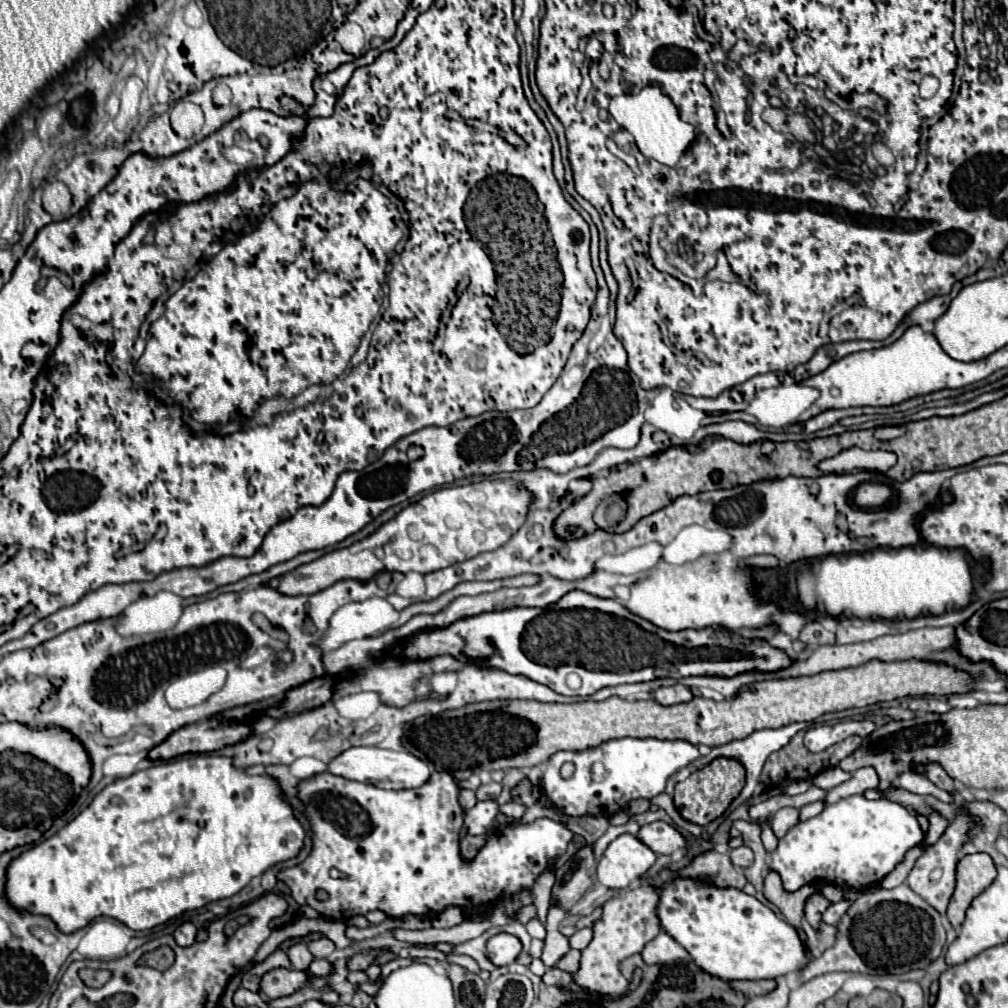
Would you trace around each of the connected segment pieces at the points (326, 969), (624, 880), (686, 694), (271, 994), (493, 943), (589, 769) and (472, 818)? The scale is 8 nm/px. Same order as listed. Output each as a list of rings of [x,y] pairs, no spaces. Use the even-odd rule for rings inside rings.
[[[316,958],[312,964],[310,964],[310,974],[314,974],[314,976],[328,976],[328,974],[332,974],[332,970],[334,970],[334,966],[332,966],[332,962],[330,960],[324,960],[324,958]]]
[[[622,834],[610,842],[598,860],[596,878],[608,888],[622,890],[628,888],[632,880],[646,874],[654,862],[656,854],[648,846],[642,846],[632,834]]]
[[[674,684],[674,686],[658,688],[654,698],[658,702],[662,702],[664,706],[670,706],[670,704],[680,704],[680,702],[690,702],[692,700],[692,692],[684,684]]]
[[[286,968],[270,970],[260,980],[260,992],[268,998],[282,998],[294,994],[298,988],[302,988],[308,980],[306,972],[290,972]]]
[[[496,934],[488,940],[488,946],[486,946],[486,956],[496,966],[512,964],[520,952],[522,952],[522,944],[512,934]]]
[[[616,738],[606,740],[596,748],[580,752],[556,752],[548,758],[540,788],[552,806],[566,816],[586,816],[602,814],[612,816],[628,806],[636,798],[654,798],[664,792],[666,780],[696,760],[700,756],[698,748],[686,740],[658,740],[658,738]],[[574,762],[576,770],[570,778],[560,776],[560,764]]]
[[[484,800],[476,802],[474,808],[466,810],[464,816],[464,826],[468,834],[484,834],[492,826],[492,820],[498,814],[498,802],[496,800]]]

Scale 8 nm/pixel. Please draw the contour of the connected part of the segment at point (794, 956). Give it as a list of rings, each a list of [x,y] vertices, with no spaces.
[[[674,878],[660,890],[658,918],[662,928],[690,952],[690,956],[694,958],[694,962],[698,962],[698,966],[702,966],[702,970],[722,980],[778,978],[788,972],[802,970],[810,960],[810,948],[800,940],[798,930],[742,890],[718,890],[692,878]]]

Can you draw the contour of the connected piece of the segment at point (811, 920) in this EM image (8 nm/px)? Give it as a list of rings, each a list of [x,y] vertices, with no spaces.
[[[814,892],[808,900],[806,900],[806,906],[804,906],[804,916],[808,920],[808,924],[812,928],[818,928],[820,924],[820,918],[822,918],[822,912],[830,906],[830,900],[824,898],[822,892]]]

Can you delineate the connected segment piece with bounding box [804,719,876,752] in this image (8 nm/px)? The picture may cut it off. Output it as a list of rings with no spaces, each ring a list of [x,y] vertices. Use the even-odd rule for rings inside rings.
[[[847,719],[844,722],[841,721],[832,724],[832,726],[826,726],[826,724],[824,724],[824,726],[816,725],[804,734],[804,746],[806,746],[810,752],[822,752],[822,750],[826,750],[828,746],[832,746],[832,744],[836,744],[836,742],[842,742],[844,738],[848,738],[848,736],[852,736],[852,734],[866,736],[866,734],[870,734],[874,728],[876,728],[876,724],[867,719]]]

